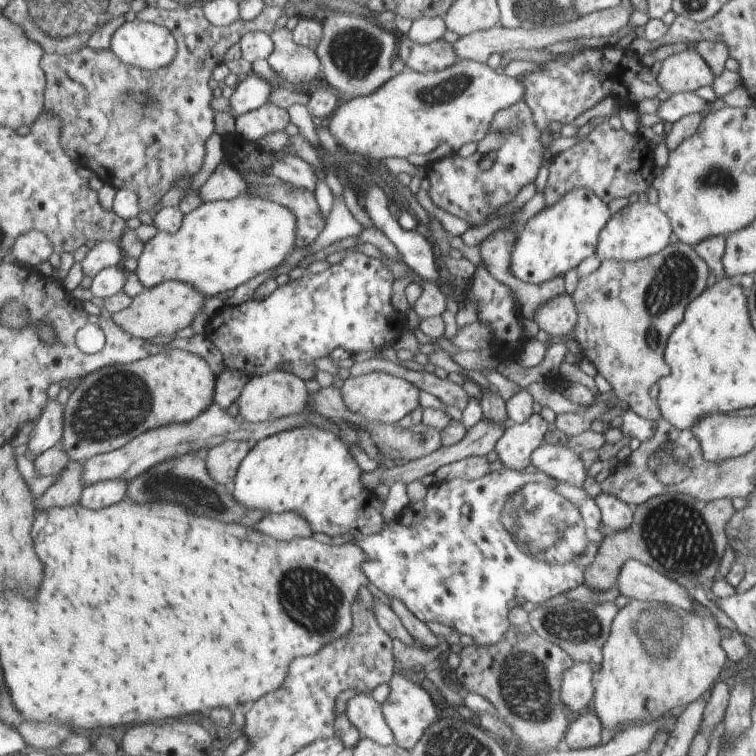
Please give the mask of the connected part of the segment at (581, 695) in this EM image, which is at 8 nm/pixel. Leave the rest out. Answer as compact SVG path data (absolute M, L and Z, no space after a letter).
M578 661L565 671L561 699L568 710L581 712L595 696L594 675L600 668L594 663Z

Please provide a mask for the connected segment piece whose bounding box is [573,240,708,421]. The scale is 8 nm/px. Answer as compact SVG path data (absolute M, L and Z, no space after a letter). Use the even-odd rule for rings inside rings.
M674 240L664 251L635 260L602 261L594 272L583 275L573 293L578 320L574 329L575 340L582 346L582 354L610 383L616 398L626 402L638 416L646 420L663 418L659 404L650 397L650 387L668 376L671 368L665 361L665 346L672 330L680 324L686 305L706 290L708 266L692 245Z

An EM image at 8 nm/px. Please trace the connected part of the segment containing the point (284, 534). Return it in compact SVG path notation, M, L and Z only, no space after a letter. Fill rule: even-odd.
M296 511L272 512L254 528L281 541L291 541L298 537L311 537L316 533L312 523Z

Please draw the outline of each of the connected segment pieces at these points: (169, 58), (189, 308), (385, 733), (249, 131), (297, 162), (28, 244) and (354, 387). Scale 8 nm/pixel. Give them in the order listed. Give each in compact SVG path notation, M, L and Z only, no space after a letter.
M136 18L116 31L112 50L128 64L158 71L177 58L179 42L166 25Z
M166 281L154 288L145 288L135 297L130 308L116 313L112 318L127 331L140 338L152 340L158 336L177 336L184 328L194 324L194 320L204 312L208 297L193 284L182 281Z
M362 693L351 698L345 713L350 722L362 732L362 738L371 738L386 746L395 743L395 734L386 720L384 708L371 693Z
M268 103L262 108L236 117L237 130L251 141L259 142L266 135L285 131L292 118L288 109L276 103Z
M288 155L281 159L267 174L275 175L285 182L301 189L317 192L320 179L314 171L315 166L296 155Z
M30 231L17 240L13 248L12 260L18 260L21 264L31 269L36 269L39 264L50 260L56 251L52 239L42 231Z
M374 371L357 377L348 377L342 386L343 402L356 414L379 423L398 423L406 414L418 408L420 389L410 381L385 371Z

